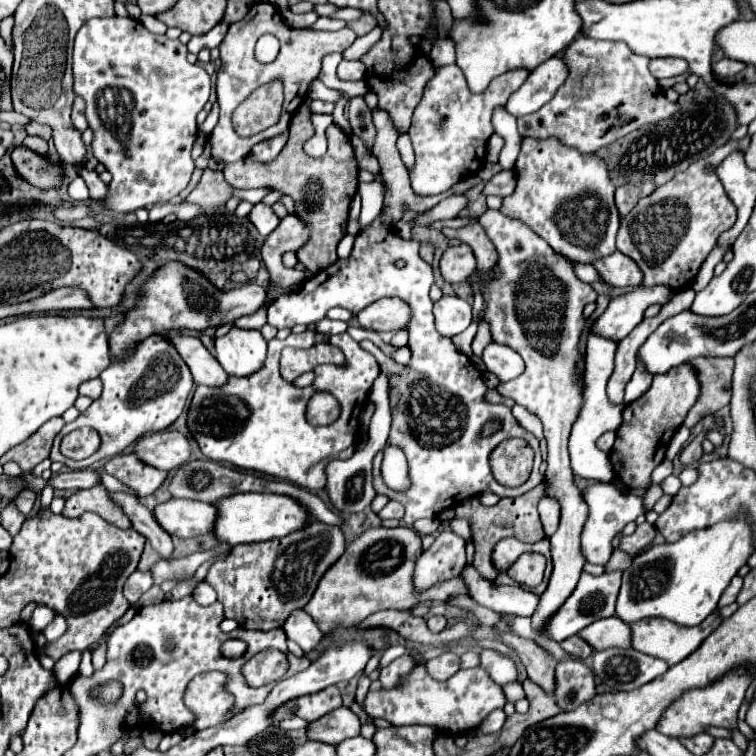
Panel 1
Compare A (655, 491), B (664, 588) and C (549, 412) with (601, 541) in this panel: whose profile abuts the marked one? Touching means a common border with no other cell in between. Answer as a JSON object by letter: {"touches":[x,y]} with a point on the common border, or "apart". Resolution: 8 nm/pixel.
{"A":{"touches":[644,504]},"B":"apart","C":{"touches":[583,527]}}

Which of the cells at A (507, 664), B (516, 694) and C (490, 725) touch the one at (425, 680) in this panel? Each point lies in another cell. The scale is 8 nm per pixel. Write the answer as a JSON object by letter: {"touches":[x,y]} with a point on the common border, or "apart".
{"A":{"touches":[490,676]},"B":{"touches":[504,694]},"C":{"touches":[488,715]}}

